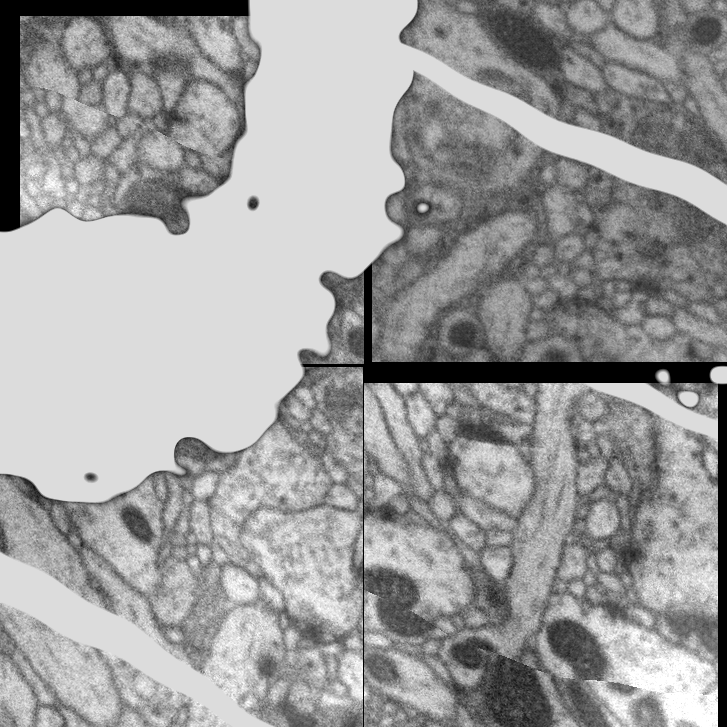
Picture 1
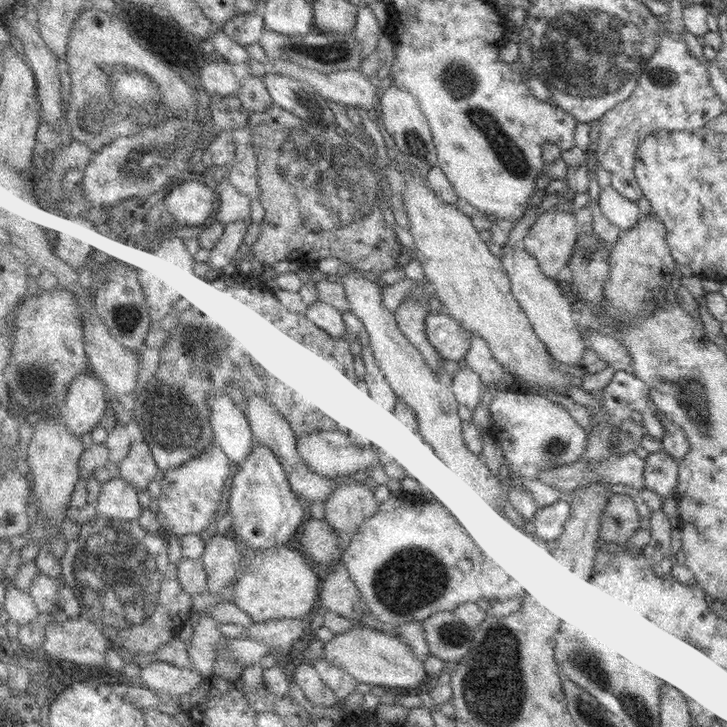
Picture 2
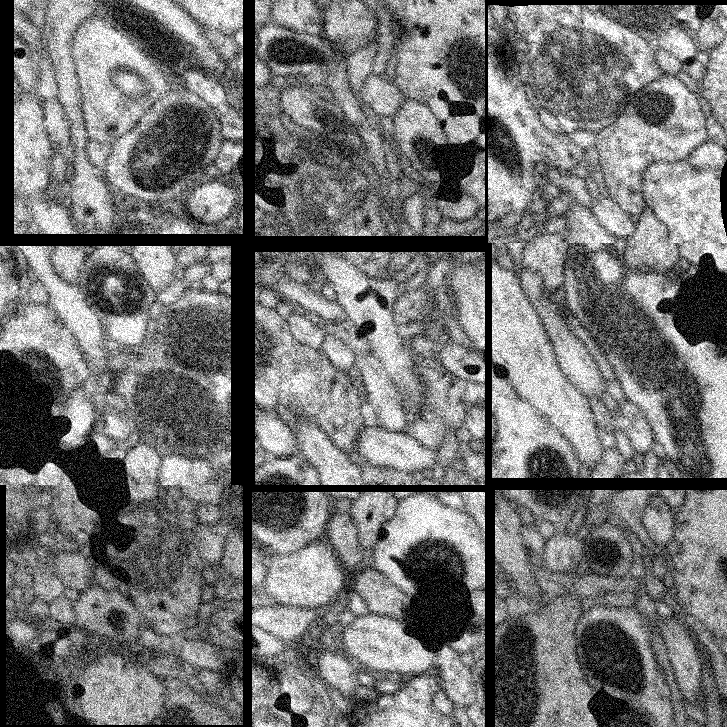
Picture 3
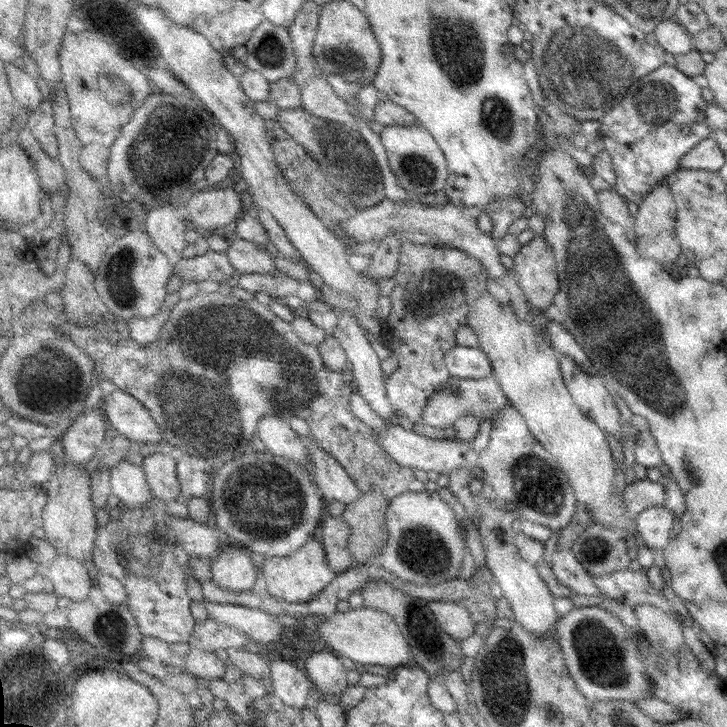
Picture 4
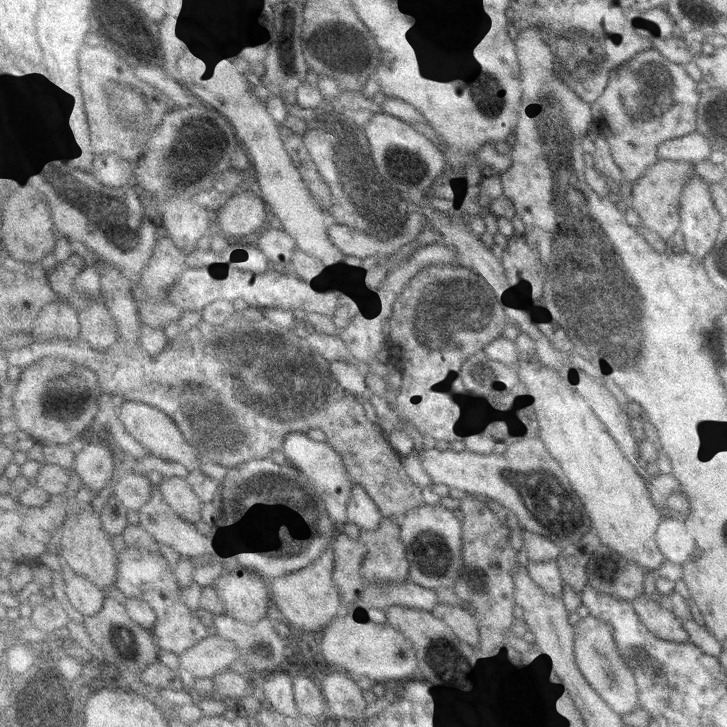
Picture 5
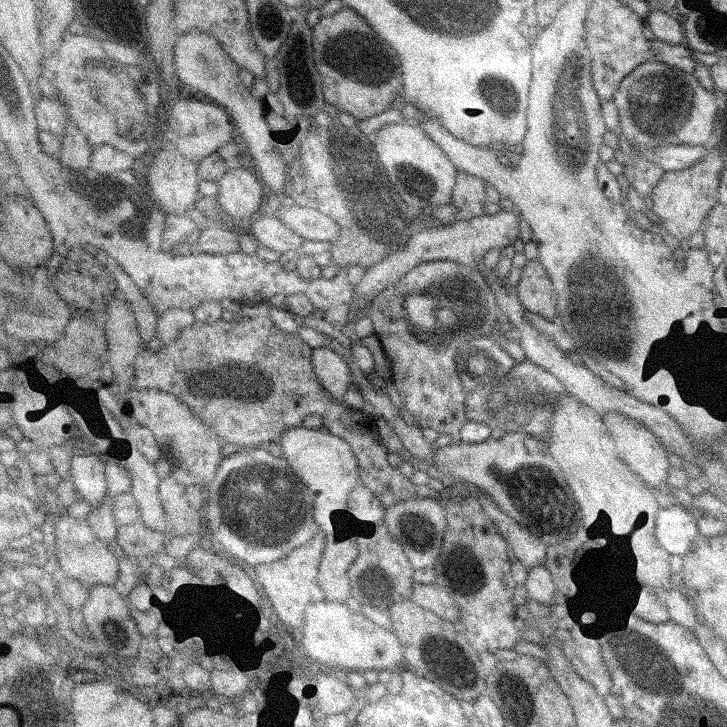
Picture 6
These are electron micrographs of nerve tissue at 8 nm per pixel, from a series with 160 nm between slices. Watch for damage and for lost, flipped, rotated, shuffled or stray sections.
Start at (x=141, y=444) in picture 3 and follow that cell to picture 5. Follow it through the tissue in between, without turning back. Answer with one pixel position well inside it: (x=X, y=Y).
(x=177, y=491)

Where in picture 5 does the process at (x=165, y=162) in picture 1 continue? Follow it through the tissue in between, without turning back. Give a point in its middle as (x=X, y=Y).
(x=134, y=490)

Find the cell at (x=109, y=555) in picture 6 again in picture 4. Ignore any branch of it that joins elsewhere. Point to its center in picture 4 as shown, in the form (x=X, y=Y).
(x=70, y=524)

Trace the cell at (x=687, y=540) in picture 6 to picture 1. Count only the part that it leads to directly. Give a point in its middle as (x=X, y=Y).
(x=603, y=522)

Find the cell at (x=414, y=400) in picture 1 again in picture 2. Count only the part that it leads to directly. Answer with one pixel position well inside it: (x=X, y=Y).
(x=470, y=392)

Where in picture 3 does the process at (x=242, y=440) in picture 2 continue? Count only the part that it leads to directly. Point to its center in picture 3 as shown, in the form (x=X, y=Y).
(x=274, y=436)

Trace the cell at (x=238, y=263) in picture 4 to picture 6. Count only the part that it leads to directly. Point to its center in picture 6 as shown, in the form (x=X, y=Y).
(x=215, y=239)

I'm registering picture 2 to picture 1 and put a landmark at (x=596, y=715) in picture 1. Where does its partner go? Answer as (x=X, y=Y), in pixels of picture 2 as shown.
(x=583, y=699)

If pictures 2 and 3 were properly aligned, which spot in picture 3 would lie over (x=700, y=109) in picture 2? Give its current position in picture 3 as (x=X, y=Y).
(x=686, y=137)

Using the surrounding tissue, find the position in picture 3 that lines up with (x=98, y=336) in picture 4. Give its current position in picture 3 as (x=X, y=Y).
(x=86, y=339)

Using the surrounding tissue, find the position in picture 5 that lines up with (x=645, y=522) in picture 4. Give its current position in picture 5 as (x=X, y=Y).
(x=657, y=534)

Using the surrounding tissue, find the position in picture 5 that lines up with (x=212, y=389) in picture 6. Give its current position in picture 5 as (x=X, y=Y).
(x=224, y=401)

